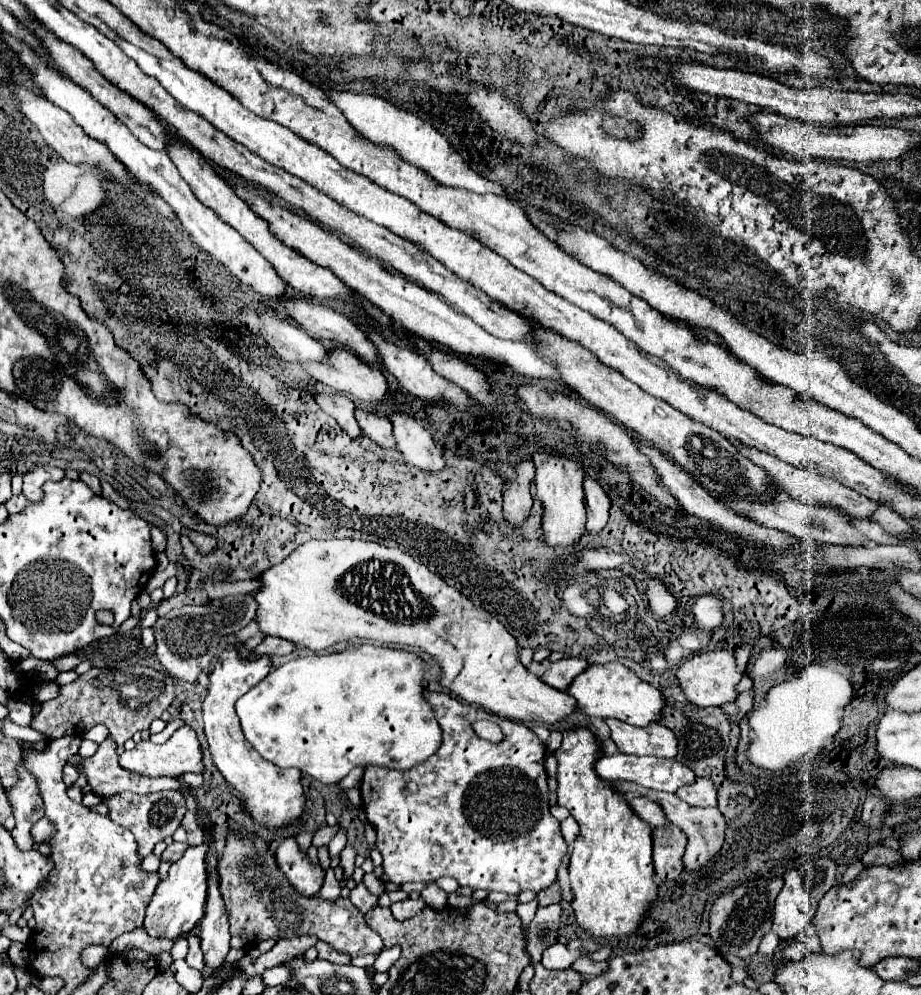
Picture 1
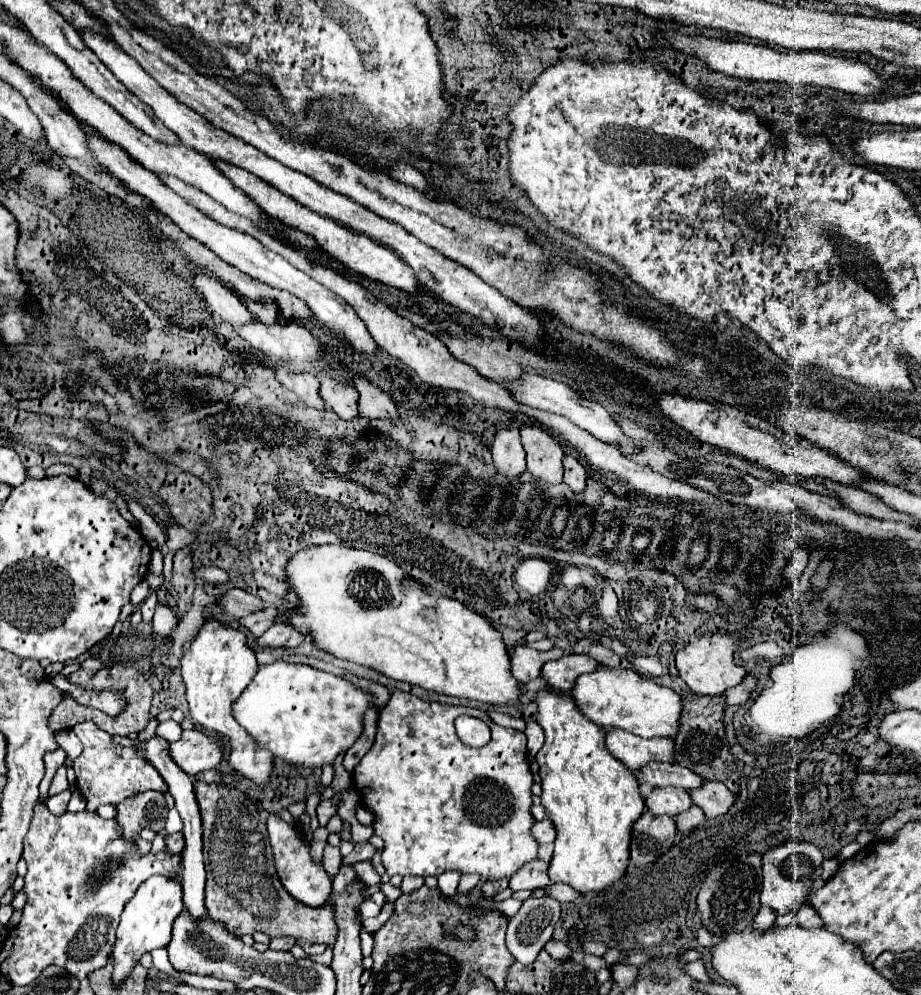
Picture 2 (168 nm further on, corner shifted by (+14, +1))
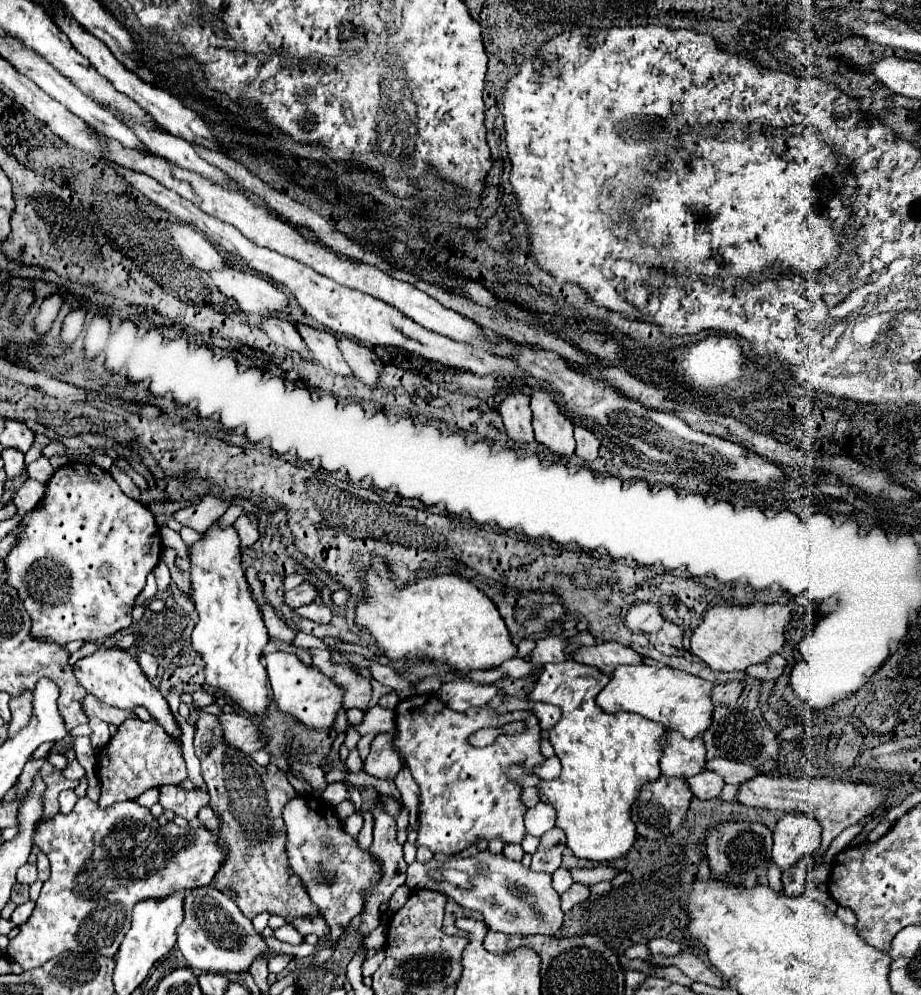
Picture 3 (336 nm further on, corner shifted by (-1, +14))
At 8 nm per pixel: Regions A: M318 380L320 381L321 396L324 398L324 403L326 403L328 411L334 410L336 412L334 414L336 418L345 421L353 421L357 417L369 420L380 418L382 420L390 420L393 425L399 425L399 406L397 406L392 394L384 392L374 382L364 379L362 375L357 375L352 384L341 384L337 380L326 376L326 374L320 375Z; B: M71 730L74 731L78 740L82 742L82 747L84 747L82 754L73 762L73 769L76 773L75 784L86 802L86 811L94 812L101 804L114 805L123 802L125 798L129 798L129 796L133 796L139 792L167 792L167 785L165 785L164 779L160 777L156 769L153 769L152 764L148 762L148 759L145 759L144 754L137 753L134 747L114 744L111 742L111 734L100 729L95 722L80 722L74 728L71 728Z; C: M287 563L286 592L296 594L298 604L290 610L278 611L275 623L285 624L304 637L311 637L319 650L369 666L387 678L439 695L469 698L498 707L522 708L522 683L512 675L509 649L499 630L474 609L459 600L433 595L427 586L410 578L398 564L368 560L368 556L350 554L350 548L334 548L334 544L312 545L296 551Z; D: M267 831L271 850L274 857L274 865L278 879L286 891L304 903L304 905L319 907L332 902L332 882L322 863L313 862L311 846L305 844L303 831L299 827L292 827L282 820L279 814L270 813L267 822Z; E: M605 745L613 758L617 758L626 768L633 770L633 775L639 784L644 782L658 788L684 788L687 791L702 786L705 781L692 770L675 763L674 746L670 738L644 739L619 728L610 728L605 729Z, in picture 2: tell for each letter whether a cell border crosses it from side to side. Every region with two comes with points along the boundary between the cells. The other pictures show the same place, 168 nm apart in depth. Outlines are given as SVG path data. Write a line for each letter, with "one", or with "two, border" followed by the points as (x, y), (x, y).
A: two, border (352, 383), (358, 394), (358, 410), (361, 416)
B: one
C: one
D: one
E: two, border (674, 763), (654, 760), (647, 761), (633, 771)

